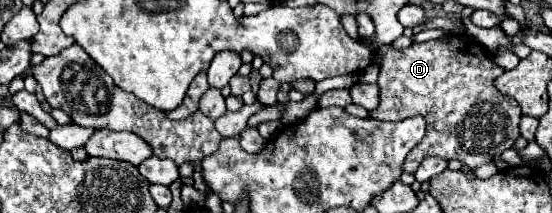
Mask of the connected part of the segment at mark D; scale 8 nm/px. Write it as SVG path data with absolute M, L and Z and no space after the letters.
M445 34L439 40L385 52L377 80L381 102L373 118L398 122L421 114L427 120L425 144L407 154L403 172L413 174L427 156L455 158L467 168L477 168L513 148L519 138L521 108L495 88L493 82L501 72L505 70L467 34Z

